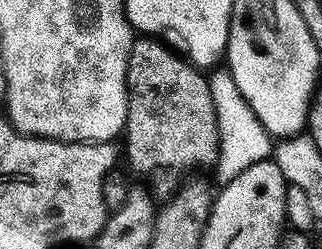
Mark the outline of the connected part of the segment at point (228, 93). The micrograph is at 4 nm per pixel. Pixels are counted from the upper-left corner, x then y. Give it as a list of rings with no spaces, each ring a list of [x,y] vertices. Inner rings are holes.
[[[214,69],[208,80],[218,126],[218,158],[213,172],[217,174],[218,183],[223,184],[237,174],[243,173],[249,166],[268,159],[273,152],[273,140],[261,126],[252,108],[245,102],[244,96],[237,89],[237,84],[227,69]]]

